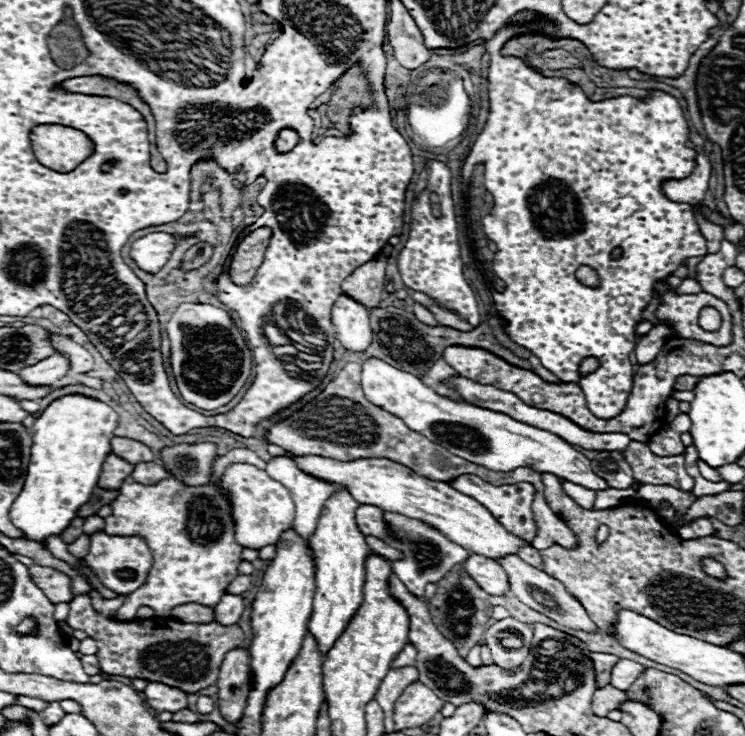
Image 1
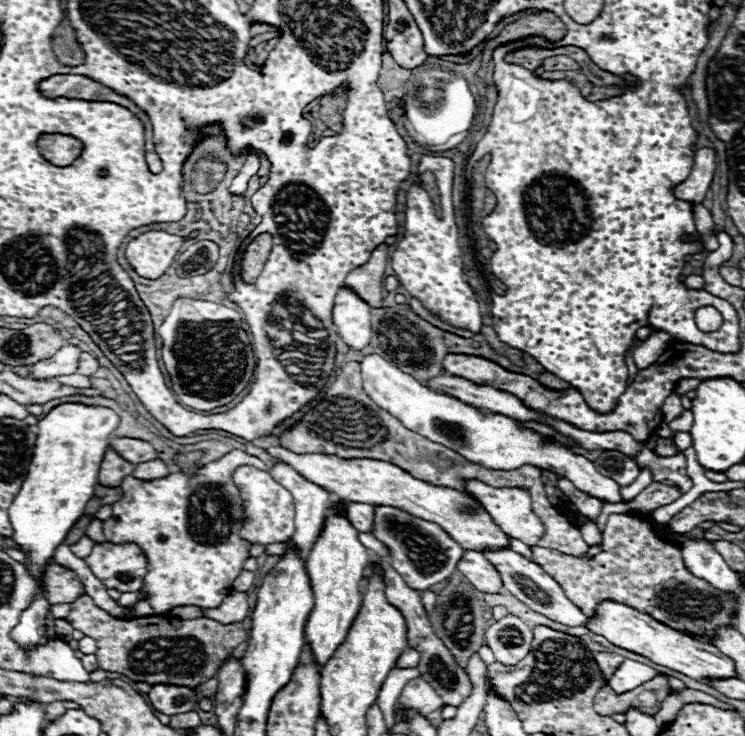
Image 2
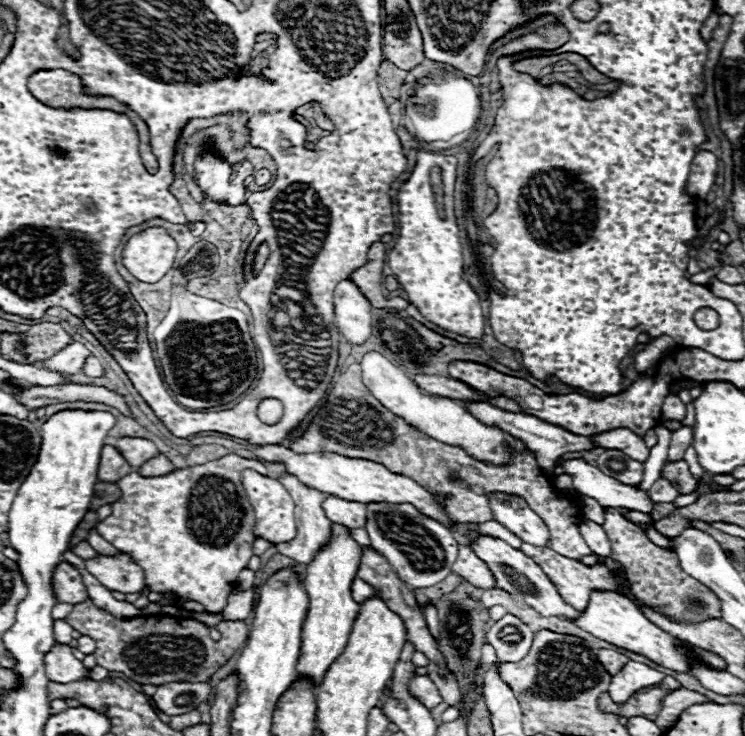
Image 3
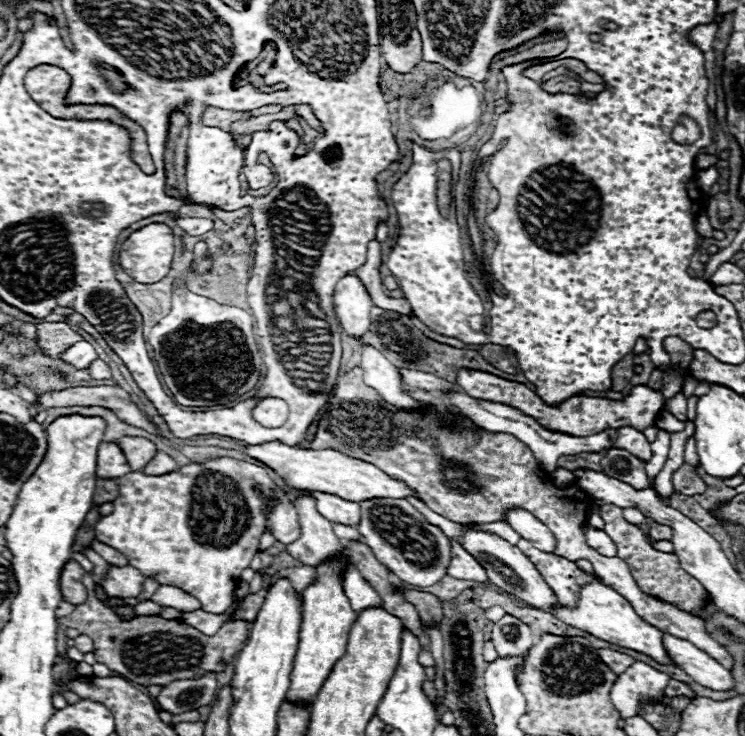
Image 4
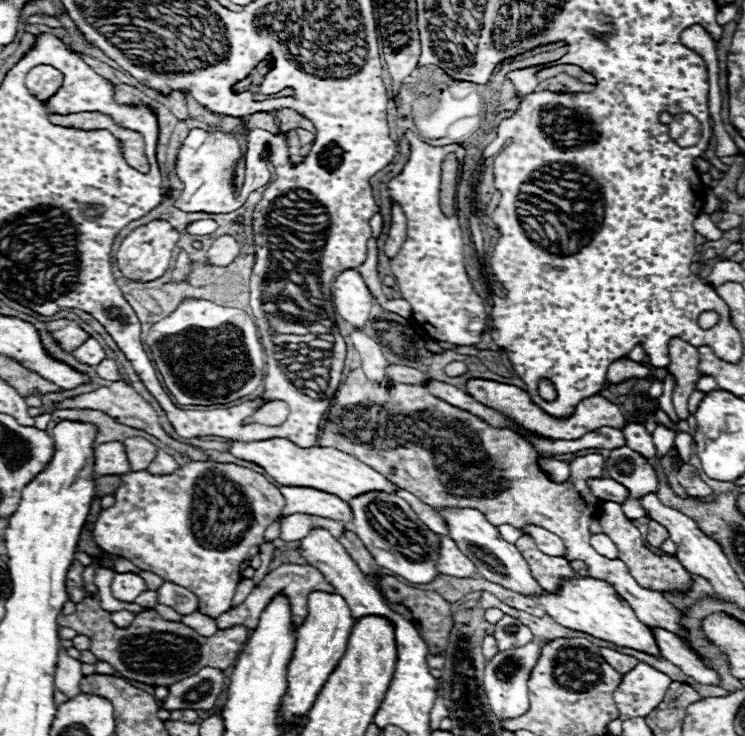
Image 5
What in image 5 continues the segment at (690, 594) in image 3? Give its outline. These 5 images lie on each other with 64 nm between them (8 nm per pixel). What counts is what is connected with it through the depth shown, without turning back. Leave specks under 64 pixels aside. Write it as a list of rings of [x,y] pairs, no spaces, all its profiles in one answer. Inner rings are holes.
[[[604,502],[598,510],[598,518],[602,520],[602,532],[616,544],[619,552],[618,558],[626,562],[626,566],[630,568],[630,574],[636,578],[636,582],[640,582],[640,586],[656,590],[656,592],[668,592],[668,590],[688,592],[692,588],[692,578],[688,576],[688,572],[682,568],[682,564],[676,558],[652,554],[640,530],[626,516],[604,516],[604,514],[624,514],[624,512],[616,502]]]

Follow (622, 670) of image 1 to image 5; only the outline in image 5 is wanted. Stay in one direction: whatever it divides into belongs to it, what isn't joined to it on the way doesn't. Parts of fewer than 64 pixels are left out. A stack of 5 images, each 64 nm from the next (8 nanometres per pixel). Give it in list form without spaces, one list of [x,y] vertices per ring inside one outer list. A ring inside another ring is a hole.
[[[638,662],[636,668],[624,674],[624,682],[620,682],[614,694],[620,720],[646,716],[654,710],[662,702],[670,682],[672,680],[666,674],[658,672],[650,664]]]

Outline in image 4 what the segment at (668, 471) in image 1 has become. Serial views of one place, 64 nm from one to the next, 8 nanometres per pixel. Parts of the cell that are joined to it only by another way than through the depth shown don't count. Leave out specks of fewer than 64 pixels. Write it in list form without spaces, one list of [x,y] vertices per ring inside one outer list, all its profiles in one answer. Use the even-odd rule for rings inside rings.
[[[682,464],[674,474],[672,474],[672,482],[676,486],[676,490],[680,494],[686,494],[686,496],[694,496],[694,494],[702,494],[706,490],[706,484],[700,480],[698,472],[688,466],[688,464]]]

